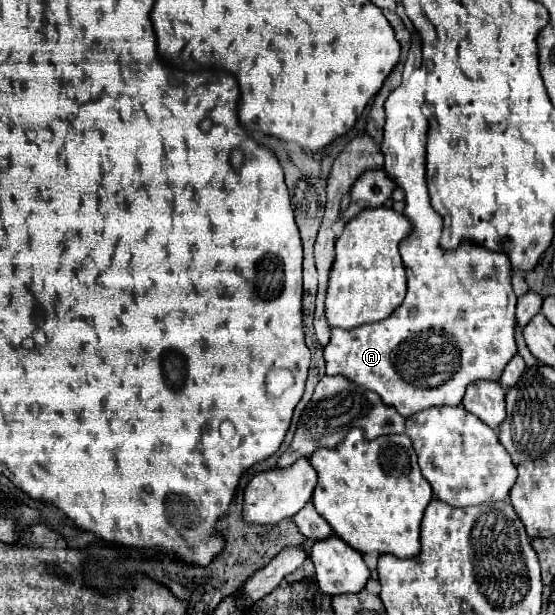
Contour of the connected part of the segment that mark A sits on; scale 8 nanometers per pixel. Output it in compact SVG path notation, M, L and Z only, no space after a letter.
M417 33L411 35L411 49L409 49L409 55L407 55L407 61L405 61L405 71L403 71L403 83L387 97L385 101L385 115L387 115L387 121L385 121L385 135L383 135L383 143L381 143L381 151L385 155L385 171L389 177L393 177L397 181L397 185L405 191L405 217L409 217L409 221L413 223L413 233L401 241L399 245L399 251L401 251L401 257L403 257L403 265L405 265L405 271L407 271L407 297L405 301L395 309L395 313L385 319L385 321L379 321L379 323L373 323L373 325L361 325L357 329L331 329L331 341L325 345L325 363L327 363L327 375L345 375L349 381L369 389L369 391L375 391L381 395L381 399L387 403L387 405L393 405L403 417L411 417L413 413L417 411L423 411L427 407L441 407L441 405L461 405L461 399L465 395L465 389L467 385L475 383L475 381L481 381L481 379L487 379L487 381L499 381L501 379L501 373L507 365L507 361L511 361L519 351L517 351L517 341L515 341L515 305L517 305L517 297L511 289L511 267L509 267L509 259L505 253L493 253L489 249L483 249L479 245L469 245L469 243L463 243L459 245L459 249L455 251L445 251L439 247L439 237L441 237L441 217L437 217L435 209L431 209L431 203L429 203L429 195L427 195L427 185L425 185L425 145L427 145L427 117L421 113L421 107L413 101L413 93L411 93L411 85L409 85L409 79L411 79L411 73L415 69L421 67L421 37Z

